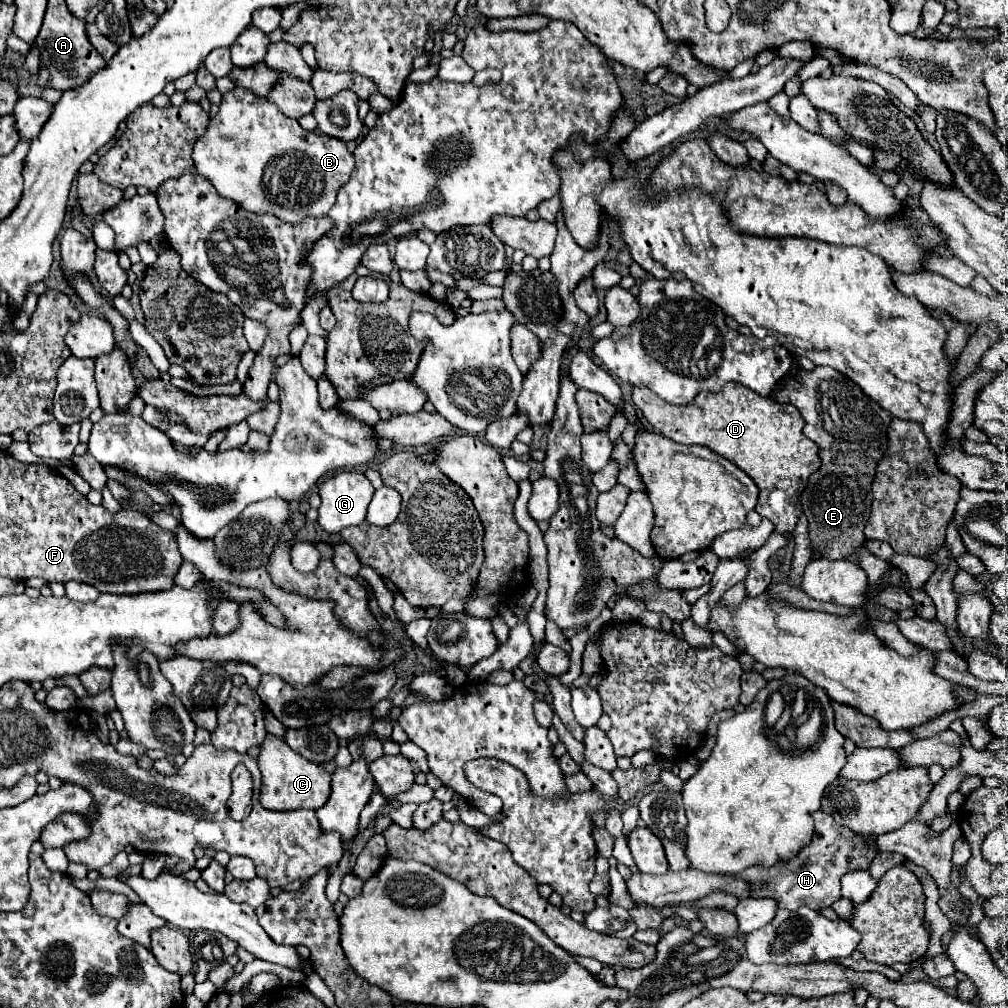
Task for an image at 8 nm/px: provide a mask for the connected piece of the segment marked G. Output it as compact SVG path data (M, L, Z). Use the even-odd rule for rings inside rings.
M352 469L352 471L340 471L336 473L334 477L326 479L322 485L320 485L320 497L322 497L322 505L318 509L320 517L318 517L318 523L324 531L328 533L338 533L342 531L344 527L352 527L352 525L360 525L366 521L366 511L368 511L368 505L370 505L370 499L372 499L372 493L374 493L374 487L372 483L366 479L364 471L360 469Z

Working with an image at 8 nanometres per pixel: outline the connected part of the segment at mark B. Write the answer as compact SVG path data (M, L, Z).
M242 87L224 93L220 111L210 119L206 133L196 141L192 157L198 173L206 177L222 197L250 213L270 213L286 223L300 223L304 217L326 215L336 201L338 189L350 179L354 169L354 157L342 139L322 135L318 129L302 129L296 119L286 117L266 97L258 97Z

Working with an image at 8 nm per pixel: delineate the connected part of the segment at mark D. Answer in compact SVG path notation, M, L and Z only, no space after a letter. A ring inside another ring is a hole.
M726 383L722 391L700 391L694 403L672 405L646 387L632 387L632 401L642 417L664 437L690 445L704 445L738 465L760 489L756 511L768 517L778 533L792 533L798 521L800 493L812 471L820 467L818 445L802 435L802 415L790 405L762 397L740 383Z

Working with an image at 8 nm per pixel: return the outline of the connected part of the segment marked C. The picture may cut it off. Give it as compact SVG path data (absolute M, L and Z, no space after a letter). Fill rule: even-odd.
M268 735L260 745L258 767L262 771L262 791L260 803L272 811L292 811L292 809L318 809L330 797L330 773L322 765L314 765L302 759L296 751L286 747L284 739Z

